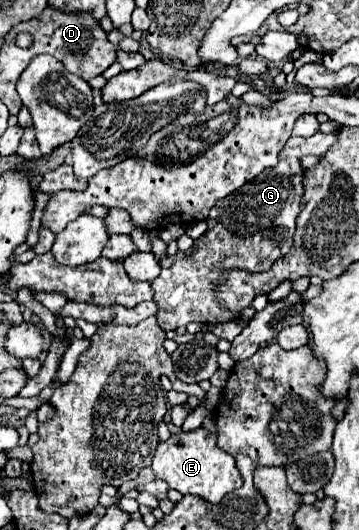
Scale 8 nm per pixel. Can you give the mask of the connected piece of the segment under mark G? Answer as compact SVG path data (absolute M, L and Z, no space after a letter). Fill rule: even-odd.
M315 133L309 139L291 137L279 153L281 165L265 169L265 173L259 173L253 181L249 181L249 185L243 185L237 193L217 201L207 217L207 231L193 243L193 247L161 259L161 275L153 281L153 301L159 305L157 321L161 329L181 329L191 321L209 325L239 319L247 321L253 317L253 305L245 307L243 313L229 313L229 309L223 309L221 301L213 297L213 289L225 281L225 277L221 277L221 269L247 269L251 273L261 273L269 271L281 255L289 253L297 213L301 209L301 197L305 193L301 157L325 155L335 141L337 133ZM217 265L221 265L221 269L217 269Z

